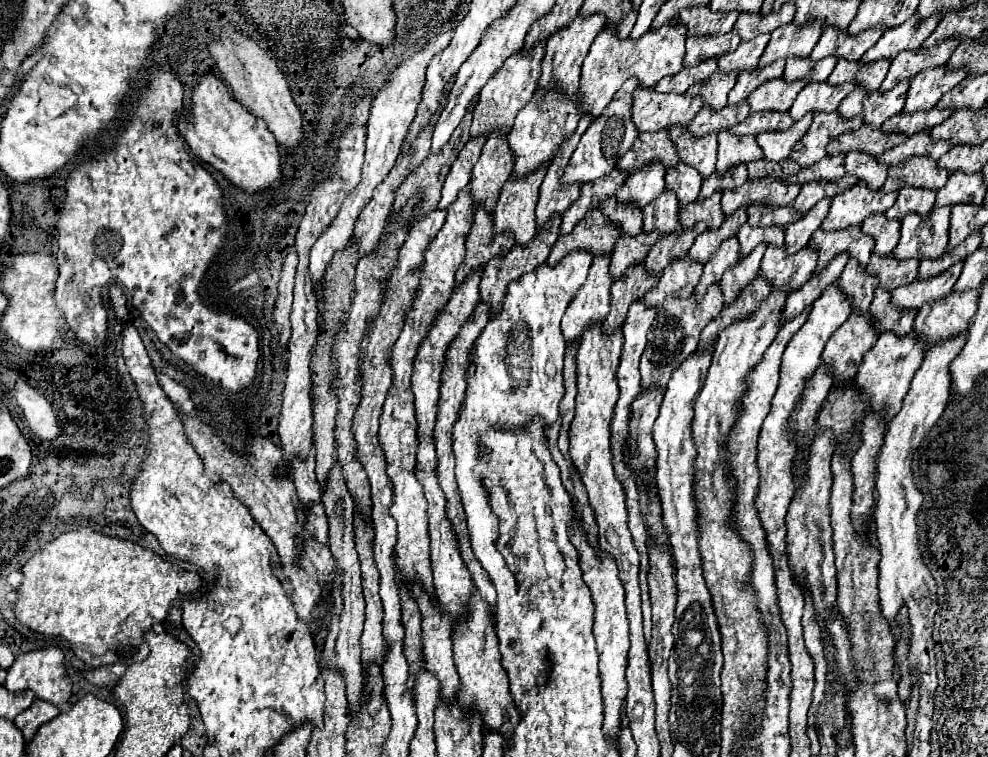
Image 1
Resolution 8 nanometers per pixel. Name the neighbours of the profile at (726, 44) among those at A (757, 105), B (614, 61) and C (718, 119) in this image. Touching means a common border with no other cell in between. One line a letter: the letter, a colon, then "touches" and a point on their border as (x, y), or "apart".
A: apart
B: touches (685, 50)
C: apart

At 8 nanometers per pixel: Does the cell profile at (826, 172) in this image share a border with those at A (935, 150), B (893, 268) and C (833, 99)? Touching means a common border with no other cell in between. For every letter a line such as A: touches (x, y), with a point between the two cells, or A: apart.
A: apart
B: apart
C: apart

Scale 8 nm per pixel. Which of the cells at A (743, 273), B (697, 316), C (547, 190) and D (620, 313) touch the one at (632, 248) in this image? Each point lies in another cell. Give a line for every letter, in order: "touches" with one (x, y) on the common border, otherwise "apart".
A: apart
B: apart
C: apart
D: touches (626, 270)

